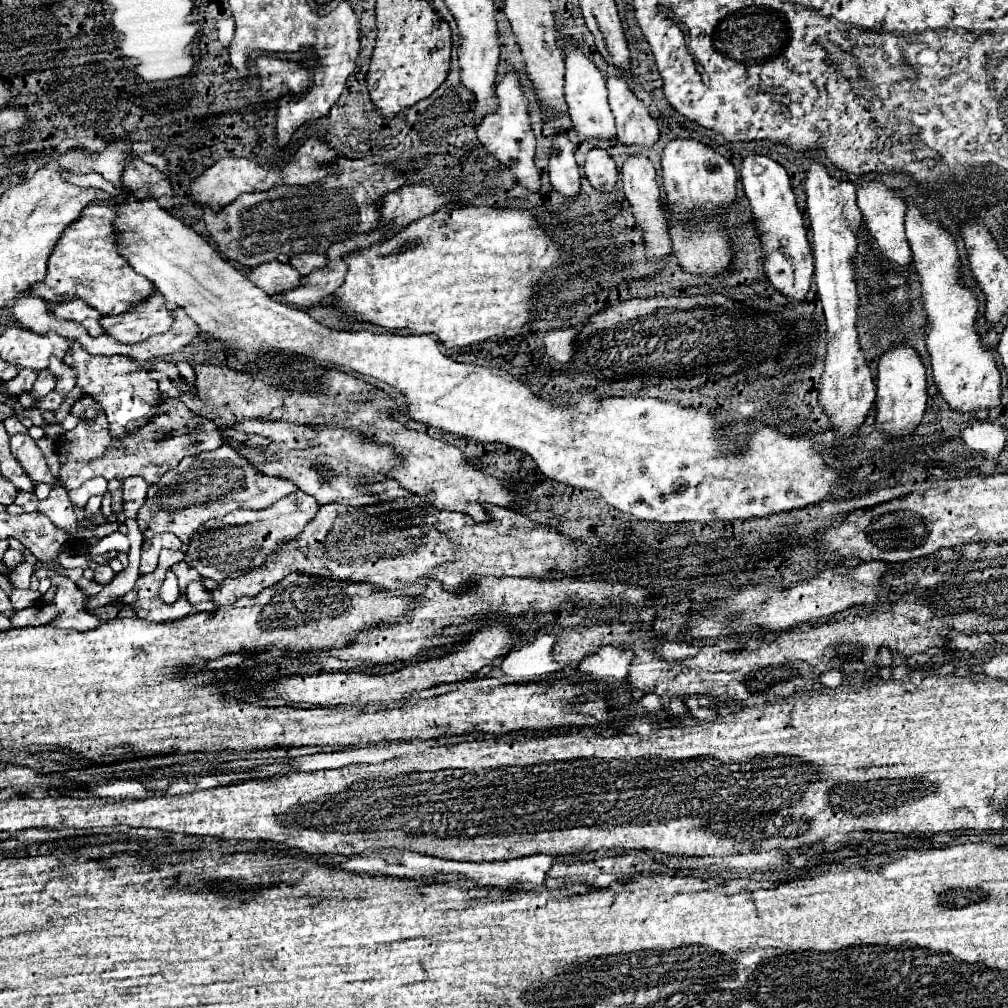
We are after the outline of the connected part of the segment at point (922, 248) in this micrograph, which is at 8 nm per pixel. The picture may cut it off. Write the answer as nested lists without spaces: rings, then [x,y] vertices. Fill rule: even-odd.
[[[908,206],[906,212],[906,236],[912,248],[914,256],[914,266],[920,274],[922,280],[922,290],[924,290],[924,310],[928,314],[928,332],[926,332],[926,346],[930,354],[930,364],[932,364],[932,374],[934,374],[934,384],[944,398],[944,402],[956,410],[956,412],[976,412],[976,410],[990,410],[1000,404],[1000,372],[996,368],[996,352],[986,350],[980,344],[980,336],[976,334],[974,322],[976,322],[976,310],[978,310],[978,300],[974,298],[972,290],[960,284],[958,278],[958,252],[954,238],[936,222],[928,220],[920,214],[916,206]]]

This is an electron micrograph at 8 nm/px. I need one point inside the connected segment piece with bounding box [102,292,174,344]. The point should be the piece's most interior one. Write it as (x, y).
(152, 317)

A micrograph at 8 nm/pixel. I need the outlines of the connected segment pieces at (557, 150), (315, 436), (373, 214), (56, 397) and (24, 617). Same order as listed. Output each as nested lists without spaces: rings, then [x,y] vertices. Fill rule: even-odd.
[[[566,132],[554,136],[548,178],[552,188],[564,198],[576,198],[580,194],[580,170],[574,160],[574,144],[568,140]]]
[[[250,420],[234,426],[236,430],[248,434],[262,434],[272,440],[266,450],[258,450],[252,446],[242,446],[230,438],[224,442],[246,456],[260,472],[268,476],[278,476],[292,480],[302,492],[316,498],[318,504],[348,504],[348,506],[366,506],[376,504],[378,496],[366,490],[364,480],[370,476],[386,476],[400,462],[398,456],[392,454],[390,446],[376,446],[368,440],[362,440],[358,432],[342,430],[338,426],[324,426],[322,430],[310,426],[296,426],[290,422],[270,422],[270,420]]]
[[[336,158],[336,164],[340,166],[340,172],[326,176],[320,182],[314,182],[308,186],[278,186],[268,192],[242,194],[232,204],[228,204],[220,214],[214,214],[210,208],[206,208],[204,210],[206,230],[216,242],[218,250],[228,260],[234,260],[244,268],[256,268],[264,262],[274,260],[278,254],[288,254],[288,256],[302,254],[302,252],[324,254],[336,242],[344,242],[354,234],[364,234],[374,230],[374,226],[378,224],[378,212],[380,212],[378,202],[386,192],[392,192],[404,186],[406,176],[402,176],[390,166],[362,164],[362,160]]]
[[[54,390],[44,398],[35,401],[34,406],[42,411],[56,411],[63,401],[63,396]]]
[[[38,600],[34,606],[14,612],[14,618],[10,622],[12,626],[42,626],[42,624],[50,624],[52,620],[56,620],[58,614],[60,610],[54,604]]]

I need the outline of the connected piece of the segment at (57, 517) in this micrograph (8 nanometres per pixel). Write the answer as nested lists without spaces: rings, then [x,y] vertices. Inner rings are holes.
[[[54,486],[50,490],[50,496],[40,502],[38,510],[45,514],[56,528],[66,528],[67,544],[79,545],[74,541],[76,540],[76,534],[78,534],[78,522],[76,522],[72,502],[70,502],[70,498],[66,494],[66,488]]]

